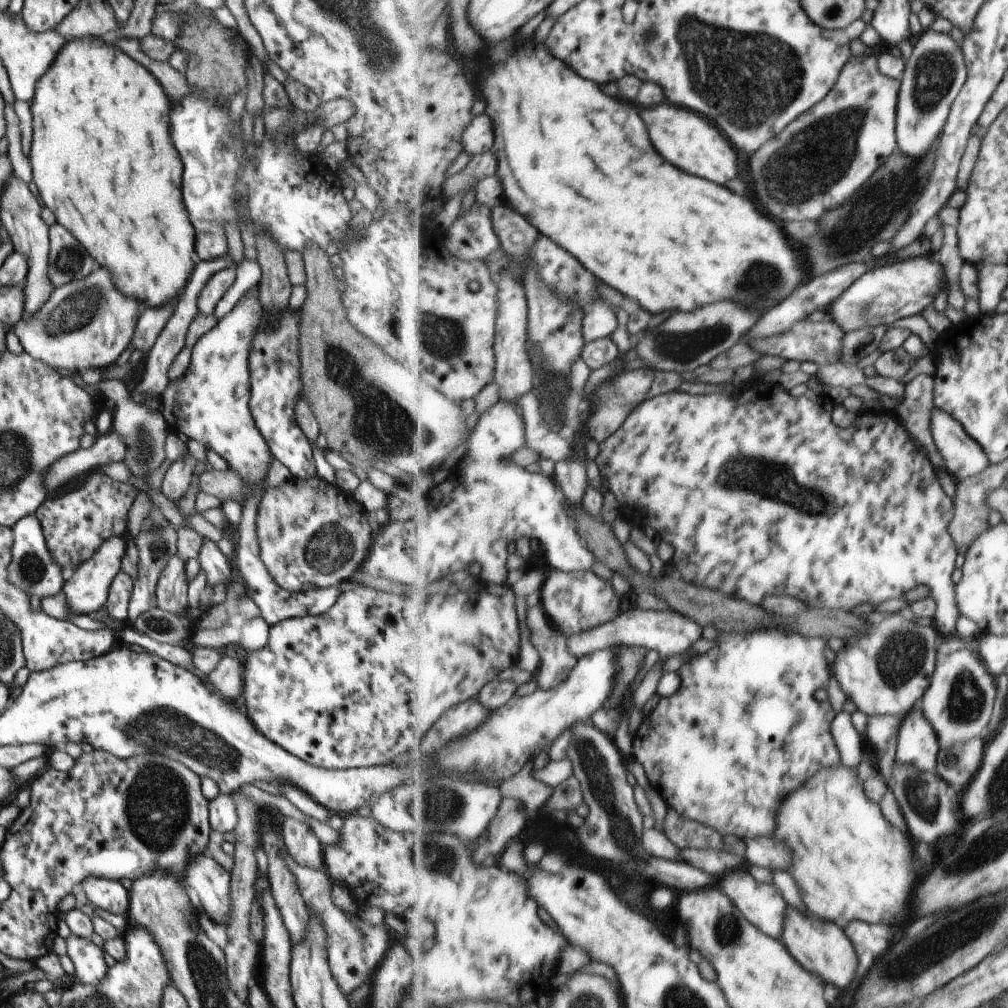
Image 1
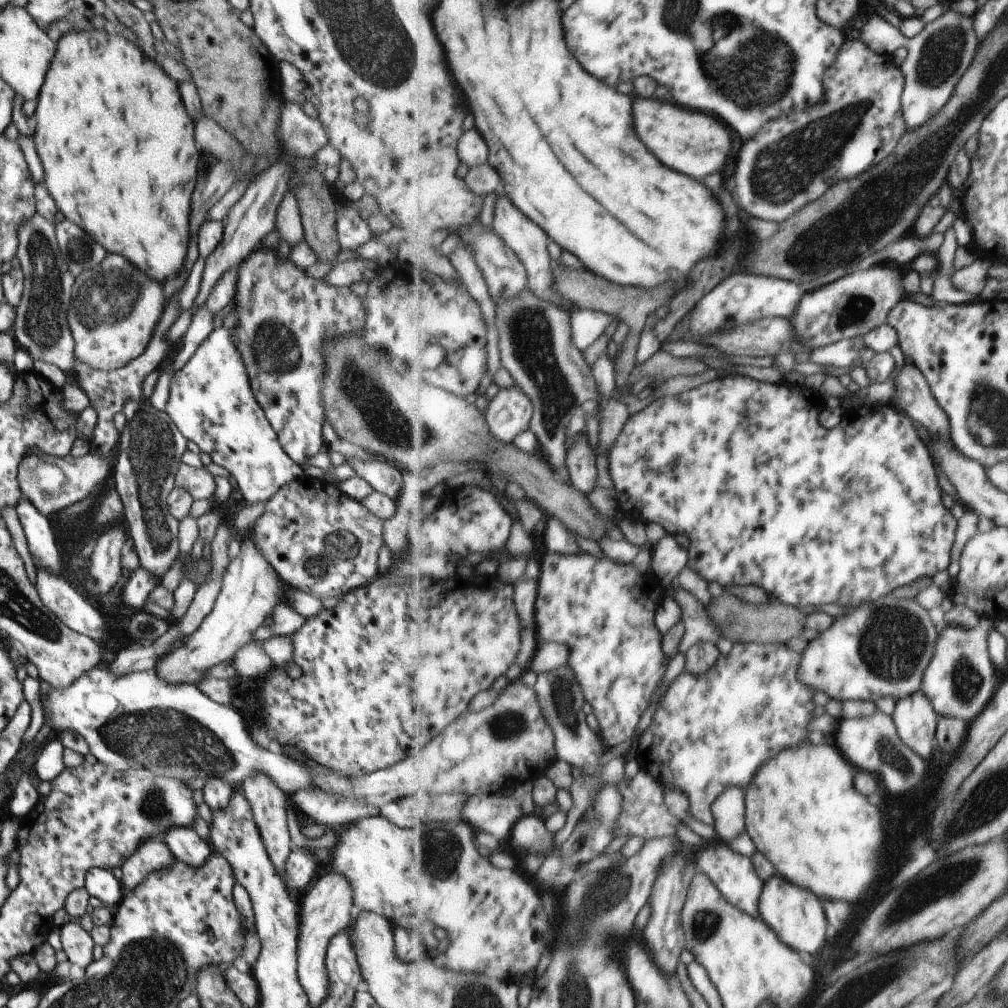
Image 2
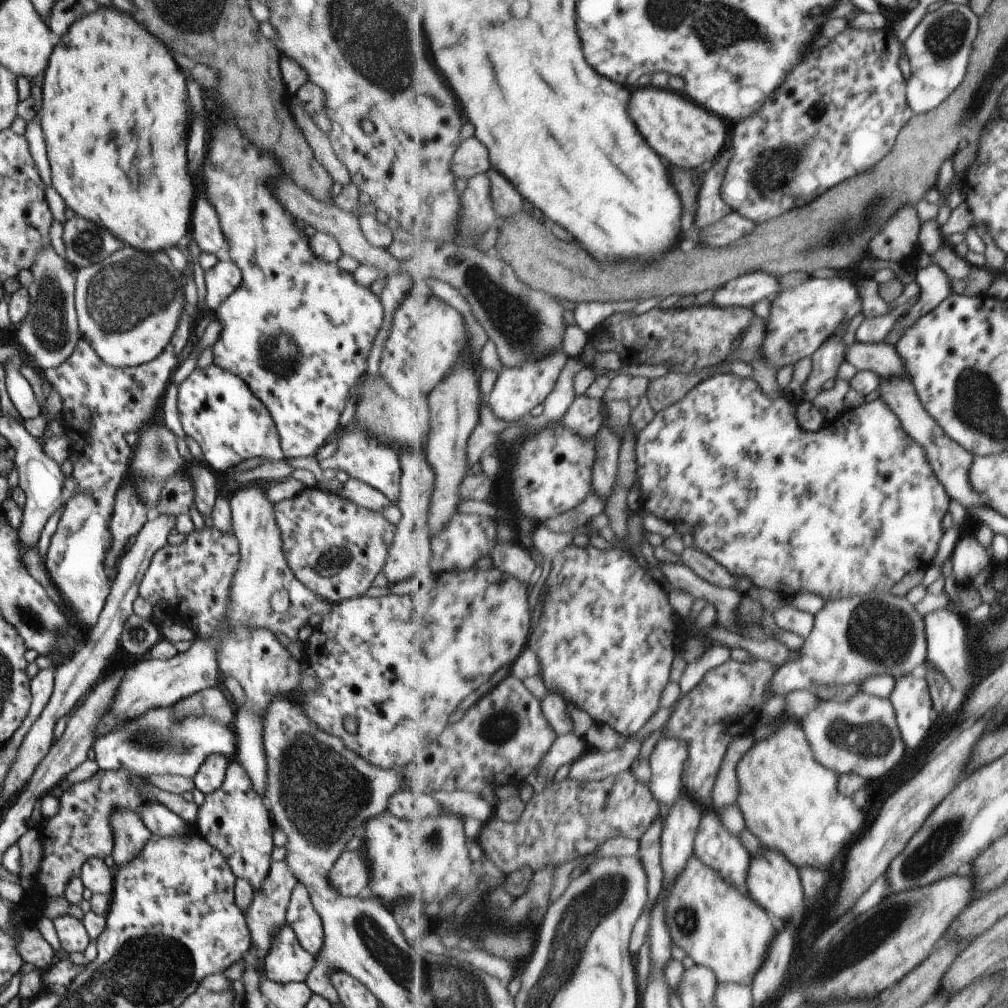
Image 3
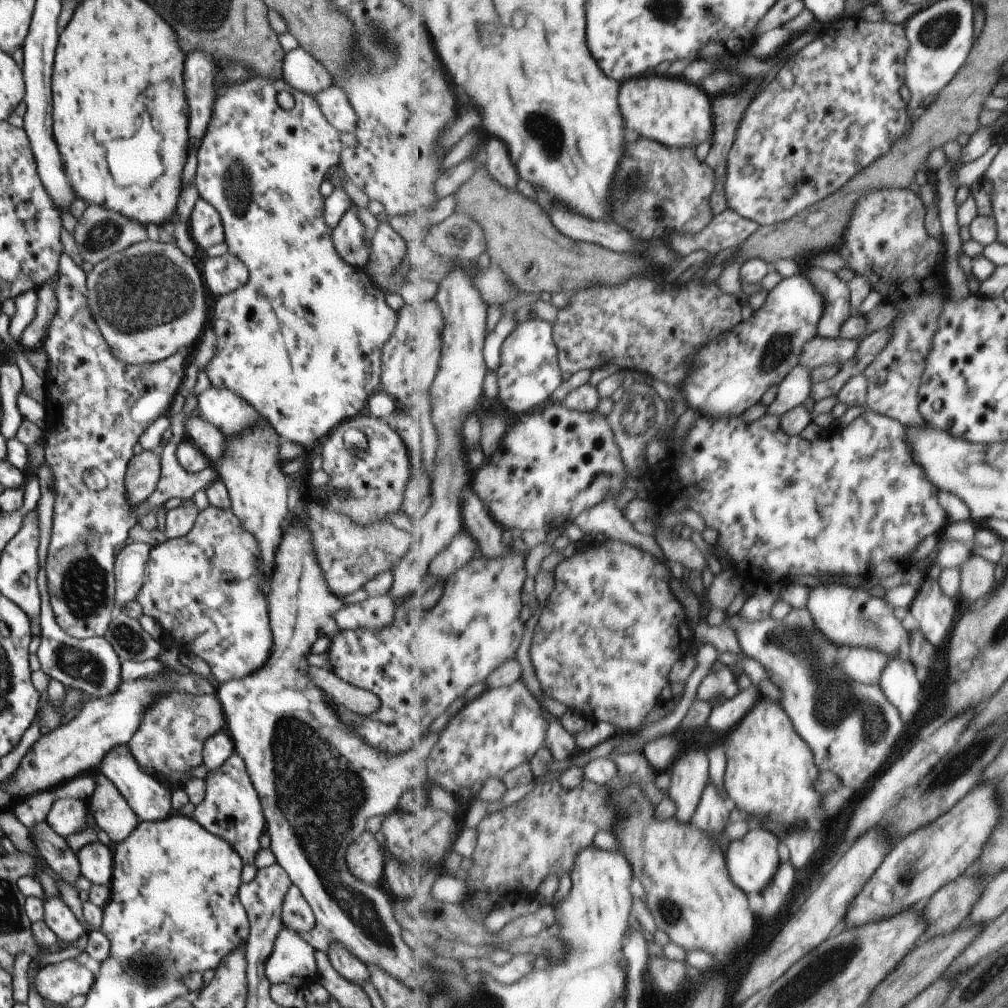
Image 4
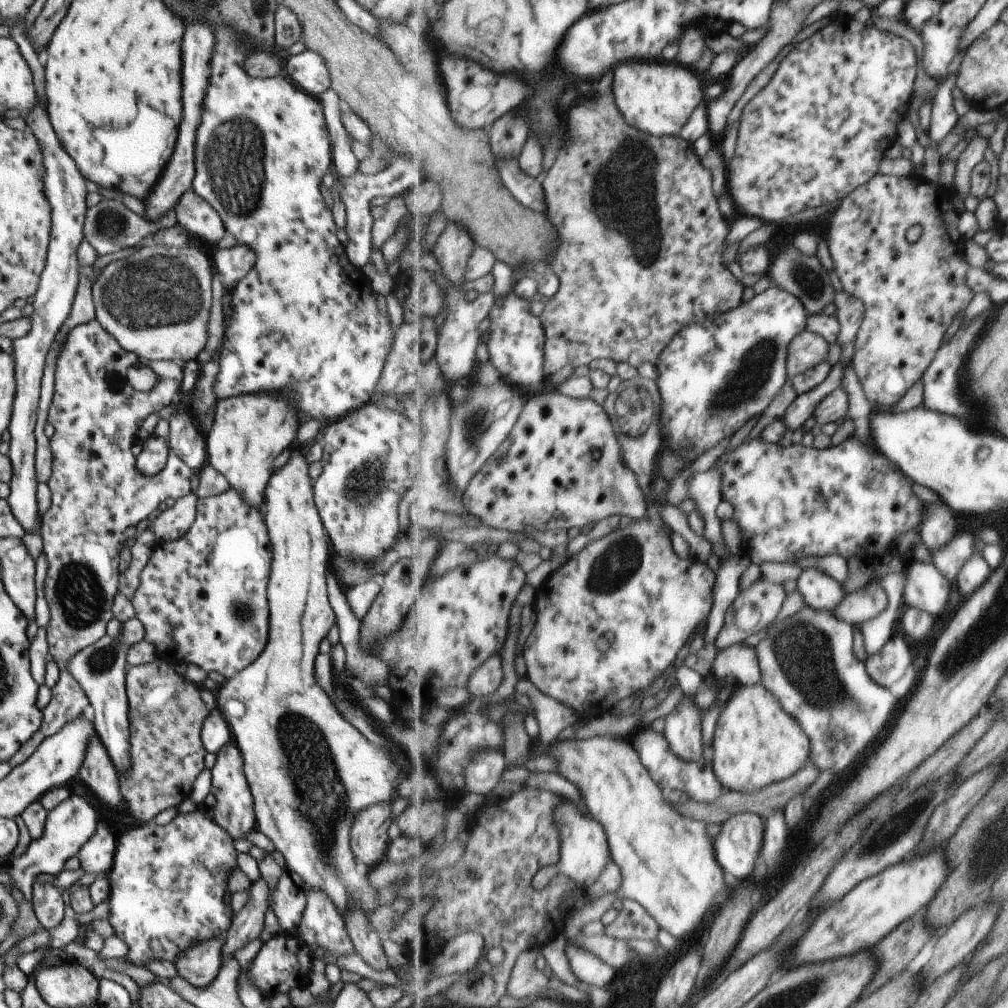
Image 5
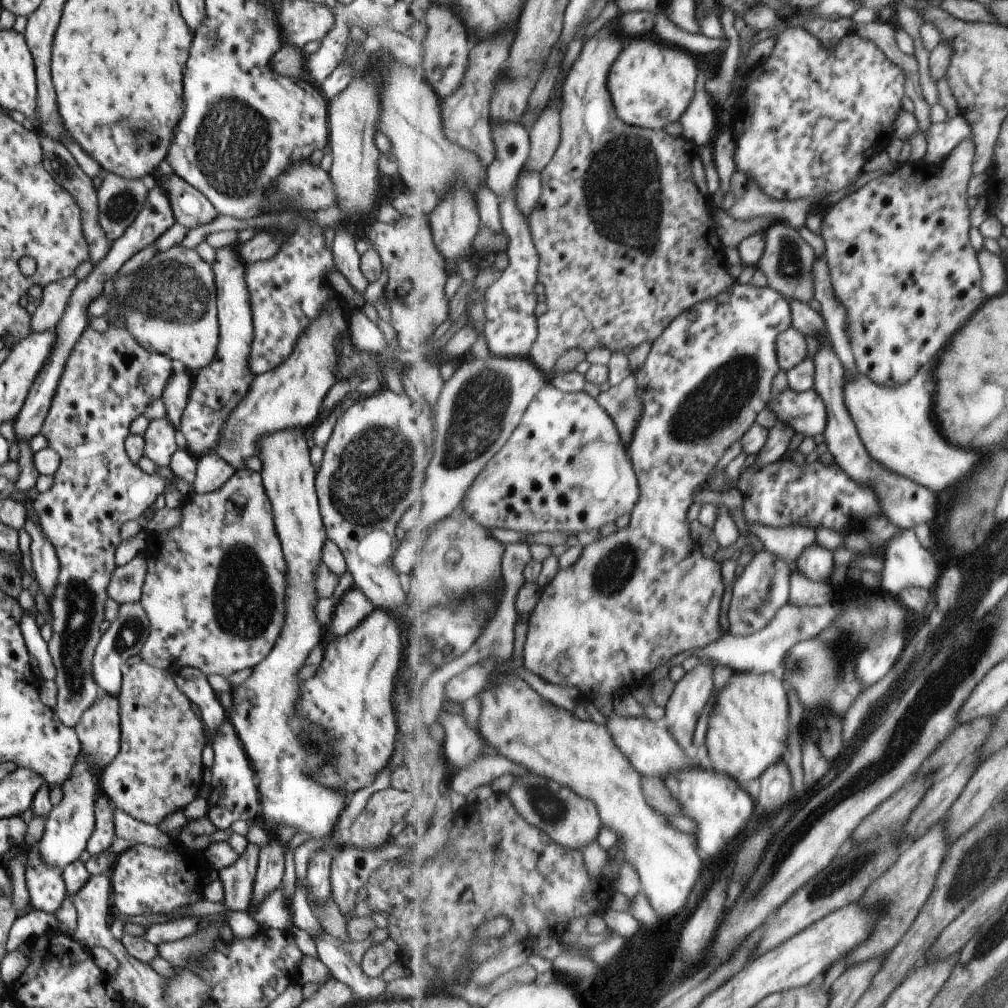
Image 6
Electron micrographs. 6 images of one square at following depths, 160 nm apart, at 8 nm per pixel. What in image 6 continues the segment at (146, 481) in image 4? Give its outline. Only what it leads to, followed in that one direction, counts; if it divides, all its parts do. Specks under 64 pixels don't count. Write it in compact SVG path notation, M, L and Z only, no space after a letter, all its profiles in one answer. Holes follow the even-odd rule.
M166 414L165 417L150 420L142 433L142 438L143 455L157 466L165 466L180 445L178 434Z

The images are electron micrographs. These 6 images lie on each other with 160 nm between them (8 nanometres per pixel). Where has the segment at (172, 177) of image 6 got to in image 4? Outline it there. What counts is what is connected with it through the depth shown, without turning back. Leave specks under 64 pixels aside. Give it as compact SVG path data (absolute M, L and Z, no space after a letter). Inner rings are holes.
M197 196L188 218L188 233L199 248L209 248L224 240L220 216L213 205Z

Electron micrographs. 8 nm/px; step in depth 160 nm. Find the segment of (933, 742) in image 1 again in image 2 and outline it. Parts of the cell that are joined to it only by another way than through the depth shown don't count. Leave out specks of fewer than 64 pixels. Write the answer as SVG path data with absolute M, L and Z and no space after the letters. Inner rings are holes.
M922 690L897 701L893 717L901 740L913 752L925 760L936 754L931 742L936 738L940 718L931 699Z

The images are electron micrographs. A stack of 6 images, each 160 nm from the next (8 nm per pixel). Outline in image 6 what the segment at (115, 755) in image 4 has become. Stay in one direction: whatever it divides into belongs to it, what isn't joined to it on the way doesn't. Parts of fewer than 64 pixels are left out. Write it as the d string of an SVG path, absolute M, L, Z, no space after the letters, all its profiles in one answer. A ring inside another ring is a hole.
M139 600L118 604L116 617L109 623L109 627L100 635L98 643L94 648L91 661L92 677L99 688L99 692L109 693L117 696L120 691L121 673L119 666L126 660L137 655L141 645L145 642L149 630L145 611Z

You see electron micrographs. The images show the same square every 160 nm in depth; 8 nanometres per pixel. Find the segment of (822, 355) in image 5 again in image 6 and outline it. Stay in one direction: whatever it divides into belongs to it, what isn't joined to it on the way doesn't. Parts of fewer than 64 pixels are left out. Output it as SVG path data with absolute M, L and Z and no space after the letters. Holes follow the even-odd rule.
M791 326L780 334L776 342L780 368L786 373L807 358L807 338L803 335Z

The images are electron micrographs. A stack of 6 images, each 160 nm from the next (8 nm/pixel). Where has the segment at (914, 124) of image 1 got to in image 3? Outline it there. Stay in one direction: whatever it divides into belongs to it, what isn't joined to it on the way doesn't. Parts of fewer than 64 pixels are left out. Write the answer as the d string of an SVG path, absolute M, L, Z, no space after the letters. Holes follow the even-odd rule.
M945 2L936 11L928 12L905 41L911 76L908 103L915 115L928 113L961 86L968 73L972 50L980 33L980 18L969 5Z

